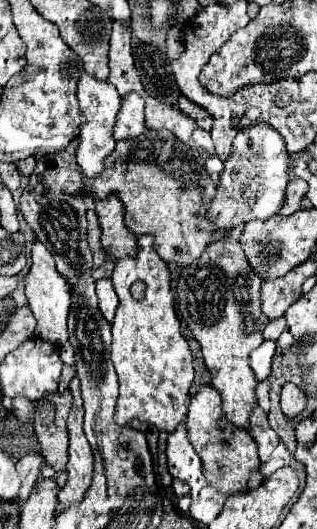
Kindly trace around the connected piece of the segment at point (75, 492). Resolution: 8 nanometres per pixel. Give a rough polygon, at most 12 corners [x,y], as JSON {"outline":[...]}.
{"outline":[[69,384],[73,406],[67,418],[67,484],[59,510],[85,496],[91,484],[93,452],[83,432],[81,384]]}

